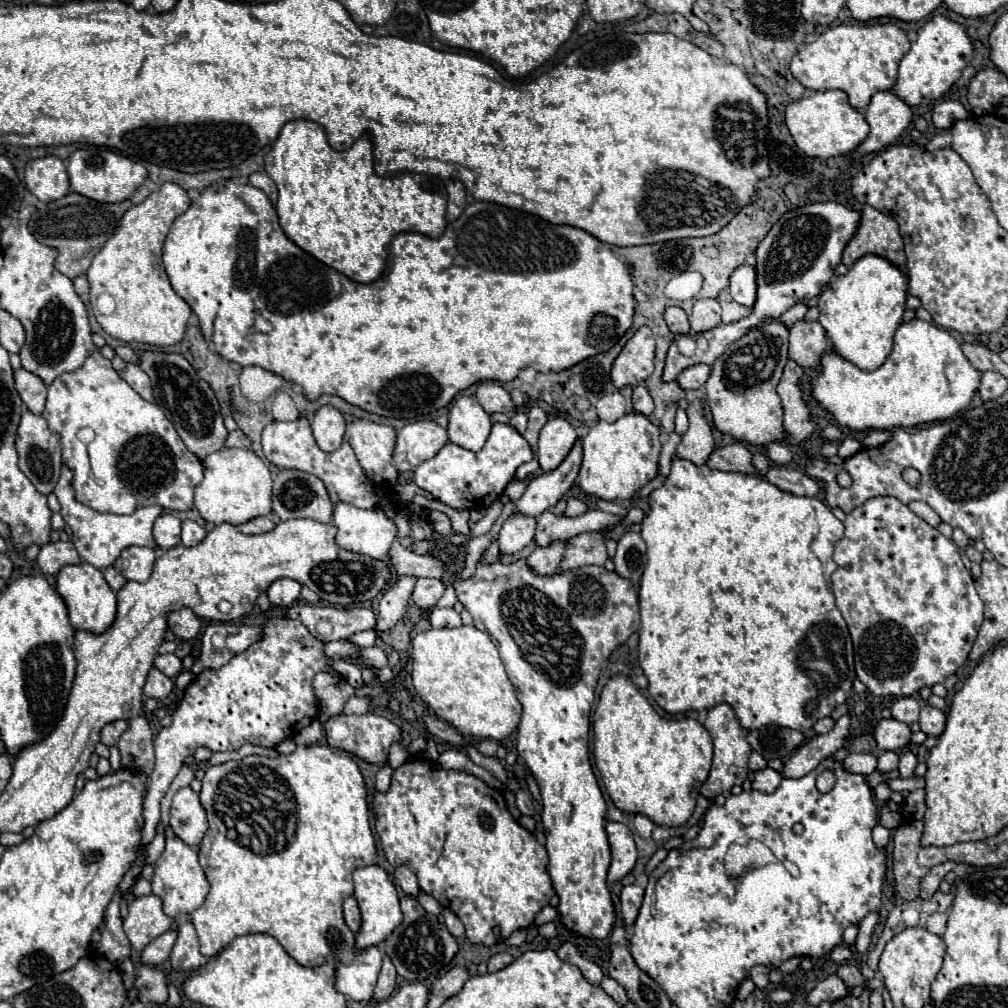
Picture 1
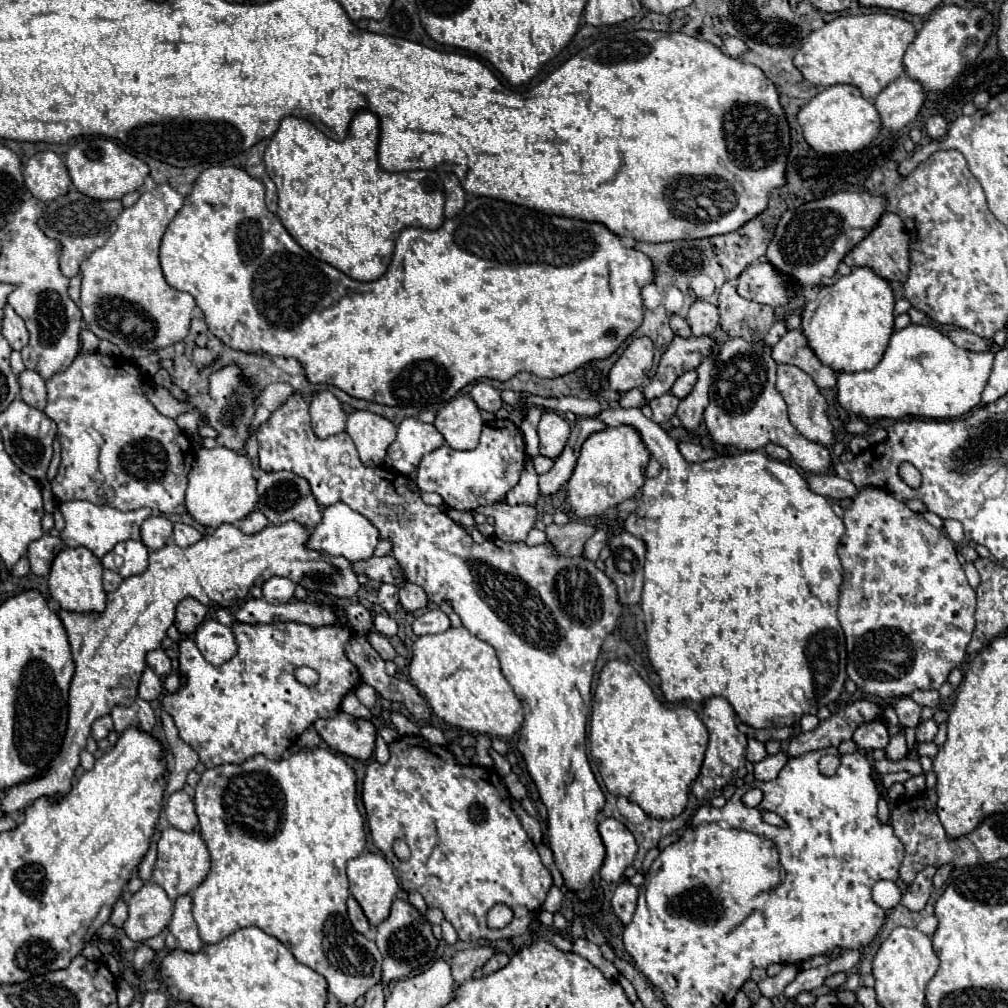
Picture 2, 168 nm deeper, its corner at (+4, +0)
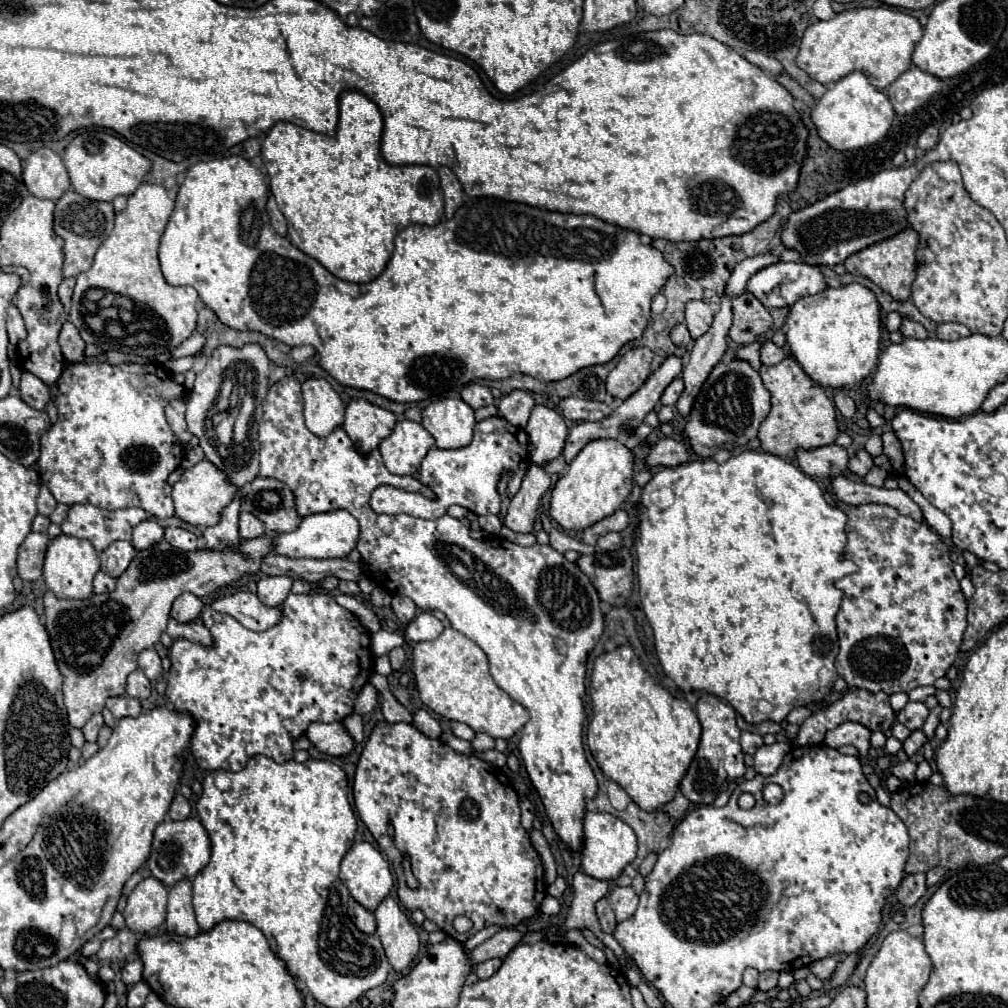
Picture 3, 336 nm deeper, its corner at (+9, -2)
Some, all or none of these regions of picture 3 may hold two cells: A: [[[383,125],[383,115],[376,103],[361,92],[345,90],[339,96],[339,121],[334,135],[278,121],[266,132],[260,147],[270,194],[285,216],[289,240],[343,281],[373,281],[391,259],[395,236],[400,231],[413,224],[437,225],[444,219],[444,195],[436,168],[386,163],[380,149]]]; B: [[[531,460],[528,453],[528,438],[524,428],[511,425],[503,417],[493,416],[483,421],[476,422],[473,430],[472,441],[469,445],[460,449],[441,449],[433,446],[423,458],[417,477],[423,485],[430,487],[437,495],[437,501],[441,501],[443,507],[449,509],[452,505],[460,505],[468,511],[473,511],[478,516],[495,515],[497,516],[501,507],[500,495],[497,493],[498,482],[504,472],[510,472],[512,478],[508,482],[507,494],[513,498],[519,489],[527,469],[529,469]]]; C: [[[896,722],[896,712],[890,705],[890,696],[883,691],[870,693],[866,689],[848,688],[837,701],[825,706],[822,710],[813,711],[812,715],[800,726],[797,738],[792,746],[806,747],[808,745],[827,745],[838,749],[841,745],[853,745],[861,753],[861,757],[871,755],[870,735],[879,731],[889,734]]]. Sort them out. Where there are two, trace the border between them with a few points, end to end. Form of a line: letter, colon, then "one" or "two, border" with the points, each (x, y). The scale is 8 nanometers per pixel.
A: one
B: one
C: two, border (871, 731), (858, 722), (841, 722), (824, 734), (822, 743)

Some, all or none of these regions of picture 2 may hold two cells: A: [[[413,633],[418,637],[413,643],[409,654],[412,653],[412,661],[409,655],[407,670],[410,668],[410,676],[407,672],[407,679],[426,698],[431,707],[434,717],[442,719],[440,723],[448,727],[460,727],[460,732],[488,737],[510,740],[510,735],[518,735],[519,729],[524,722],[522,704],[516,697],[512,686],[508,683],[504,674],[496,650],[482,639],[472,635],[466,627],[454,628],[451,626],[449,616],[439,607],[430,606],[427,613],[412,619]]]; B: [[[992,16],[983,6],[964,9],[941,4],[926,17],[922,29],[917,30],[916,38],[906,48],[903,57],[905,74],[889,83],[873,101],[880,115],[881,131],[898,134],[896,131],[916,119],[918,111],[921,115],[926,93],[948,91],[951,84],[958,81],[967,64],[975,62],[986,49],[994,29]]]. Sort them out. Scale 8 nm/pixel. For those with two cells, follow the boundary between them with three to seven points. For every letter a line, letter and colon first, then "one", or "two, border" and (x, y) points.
A: two, border (451, 626), (441, 632), (417, 636)
B: two, border (904, 74), (911, 77), (925, 93)

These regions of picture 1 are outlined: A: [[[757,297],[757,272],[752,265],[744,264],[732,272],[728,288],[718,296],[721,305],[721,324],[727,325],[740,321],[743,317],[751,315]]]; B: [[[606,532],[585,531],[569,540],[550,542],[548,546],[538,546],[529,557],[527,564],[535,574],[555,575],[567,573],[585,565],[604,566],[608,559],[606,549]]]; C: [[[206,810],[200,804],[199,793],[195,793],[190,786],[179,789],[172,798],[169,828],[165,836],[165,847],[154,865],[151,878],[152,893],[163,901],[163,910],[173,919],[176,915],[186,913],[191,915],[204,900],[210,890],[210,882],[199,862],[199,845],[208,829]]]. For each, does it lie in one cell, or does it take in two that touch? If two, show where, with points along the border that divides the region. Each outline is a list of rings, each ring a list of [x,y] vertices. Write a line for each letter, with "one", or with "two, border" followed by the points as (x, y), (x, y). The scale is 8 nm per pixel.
A: two, border (727, 288), (729, 294), (740, 304), (752, 307)
B: two, border (568, 540), (558, 567), (560, 572)
C: two, border (169, 832), (175, 833), (191, 846), (198, 848)

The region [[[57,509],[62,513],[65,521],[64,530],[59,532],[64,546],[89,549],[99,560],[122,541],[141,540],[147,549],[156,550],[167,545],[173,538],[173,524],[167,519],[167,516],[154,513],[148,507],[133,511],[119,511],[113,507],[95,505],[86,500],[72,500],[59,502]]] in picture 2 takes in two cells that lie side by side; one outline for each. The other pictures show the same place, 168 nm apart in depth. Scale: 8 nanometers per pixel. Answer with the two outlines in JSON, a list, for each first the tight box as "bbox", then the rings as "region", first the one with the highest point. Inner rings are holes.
[{"bbox":[57,500,154,560],"region":[[[86,500],[59,502],[57,509],[62,513],[65,521],[64,530],[59,532],[59,537],[64,542],[64,546],[89,549],[94,557],[99,560],[122,541],[141,540],[141,526],[148,517],[154,514],[154,511],[148,507],[133,511],[119,511],[113,507],[95,505]]]},{"bbox":[141,513,173,550],"region":[[[154,513],[141,526],[141,541],[149,550],[161,549],[173,538],[173,524],[167,516]]]}]

